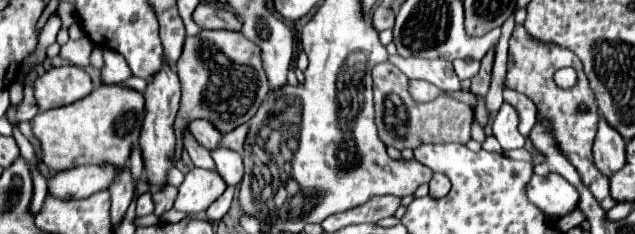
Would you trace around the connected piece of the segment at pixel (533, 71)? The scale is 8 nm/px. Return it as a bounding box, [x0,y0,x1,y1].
[504,25,616,211]

